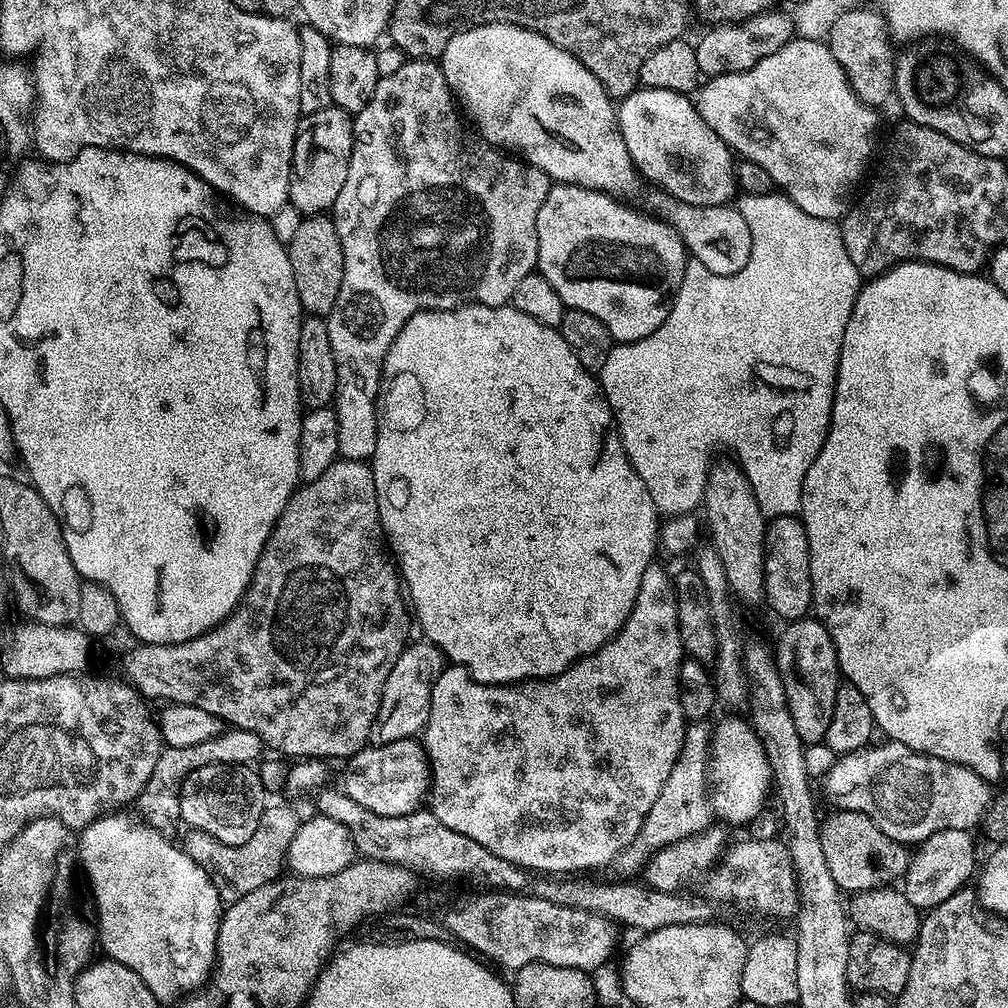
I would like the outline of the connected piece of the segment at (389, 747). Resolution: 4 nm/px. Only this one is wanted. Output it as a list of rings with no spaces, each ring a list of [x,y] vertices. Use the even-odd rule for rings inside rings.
[[[419,739],[399,740],[375,746],[365,746],[361,752],[347,757],[342,790],[358,804],[379,816],[401,816],[417,811],[425,803],[432,782],[432,770],[428,767],[428,755]]]

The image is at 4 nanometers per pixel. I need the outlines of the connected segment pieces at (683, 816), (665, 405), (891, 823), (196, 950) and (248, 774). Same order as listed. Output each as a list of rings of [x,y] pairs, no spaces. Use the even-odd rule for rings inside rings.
[[[693,720],[685,727],[678,762],[674,762],[674,770],[670,770],[670,778],[666,778],[662,794],[658,794],[650,814],[646,816],[646,822],[642,824],[642,830],[628,848],[629,857],[633,856],[639,862],[647,861],[658,850],[713,827],[714,800],[710,795],[710,786],[708,790],[708,772],[710,773],[710,761],[713,759],[713,729],[708,720]]]
[[[764,256],[764,260],[756,260],[756,264],[752,264],[752,268],[744,268],[742,266],[730,276],[719,276],[710,270],[706,270],[706,266],[689,262],[686,266],[686,274],[682,278],[682,286],[674,298],[674,306],[670,310],[666,322],[662,322],[662,326],[658,326],[658,330],[654,330],[654,334],[650,334],[641,340],[635,340],[629,344],[623,342],[613,343],[610,350],[610,358],[606,358],[606,366],[602,366],[602,370],[598,373],[600,389],[604,392],[604,397],[608,399],[608,405],[612,407],[612,419],[616,421],[616,428],[620,432],[620,441],[624,444],[624,449],[634,466],[634,470],[638,470],[638,478],[642,478],[642,482],[646,482],[646,490],[650,490],[650,498],[654,498],[654,506],[657,513],[663,514],[665,517],[695,513],[701,507],[704,491],[708,486],[709,473],[714,467],[712,455],[715,452],[722,451],[723,448],[736,455],[735,463],[744,472],[750,482],[750,486],[754,490],[754,498],[758,498],[758,506],[763,510],[765,517],[779,518],[782,516],[796,516],[799,513],[800,503],[802,502],[802,482],[806,478],[806,470],[810,470],[814,458],[818,458],[818,450],[822,450],[822,442],[826,442],[826,434],[832,421],[832,403],[834,402],[834,394],[836,393],[836,371],[840,365],[842,338],[846,334],[846,322],[850,322],[850,314],[854,310],[856,295],[860,292],[861,287],[862,277],[858,269],[854,266],[854,262],[851,262],[851,264],[788,264],[788,268],[776,268],[776,264],[768,264],[768,256]]]
[[[883,741],[880,746],[866,746],[856,752],[845,753],[824,778],[826,792],[841,811],[866,814],[888,838],[905,846],[928,839],[931,834],[944,834],[950,829],[972,830],[983,821],[994,798],[991,783],[974,770],[960,763],[927,756],[910,750],[896,741]]]
[[[112,810],[107,814],[97,816],[88,825],[82,829],[78,836],[78,864],[88,875],[88,884],[92,887],[92,900],[96,903],[96,920],[94,919],[94,928],[98,933],[98,944],[104,947],[103,955],[109,960],[117,960],[122,966],[126,966],[130,970],[134,970],[134,974],[138,974],[138,978],[142,978],[142,982],[150,990],[150,994],[154,994],[154,998],[160,1001],[161,1005],[168,1006],[177,999],[178,991],[176,988],[184,988],[180,990],[195,990],[207,981],[212,974],[212,966],[216,962],[216,943],[218,942],[218,934],[220,933],[220,918],[222,915],[222,901],[218,890],[210,882],[210,878],[206,874],[206,870],[202,870],[202,866],[198,866],[198,862],[194,862],[194,858],[190,858],[184,853],[183,847],[171,844],[167,840],[165,833],[161,829],[153,826],[151,823],[136,824],[132,828],[132,820],[127,816],[127,811]]]
[[[211,764],[198,766],[182,782],[180,791],[180,820],[188,823],[189,829],[197,828],[222,842],[226,846],[242,846],[250,842],[254,830],[258,830],[258,822],[262,814],[270,806],[270,794],[262,786],[262,778],[255,767],[246,764]]]

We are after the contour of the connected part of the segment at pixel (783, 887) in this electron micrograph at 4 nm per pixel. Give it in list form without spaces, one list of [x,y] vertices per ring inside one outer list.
[[[744,838],[741,844],[736,844],[727,851],[718,867],[711,873],[712,892],[724,900],[737,900],[740,904],[749,904],[760,912],[777,916],[780,920],[791,921],[800,911],[800,890],[796,885],[796,870],[788,853],[787,843],[783,839],[754,840]]]

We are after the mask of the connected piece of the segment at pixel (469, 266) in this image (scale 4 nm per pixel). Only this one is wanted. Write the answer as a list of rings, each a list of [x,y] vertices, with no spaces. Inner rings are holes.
[[[408,58],[392,73],[381,75],[378,86],[366,102],[361,112],[355,113],[352,121],[352,153],[350,154],[350,170],[346,174],[346,186],[342,186],[342,194],[334,202],[330,215],[336,224],[338,236],[342,242],[344,255],[344,273],[342,274],[342,290],[338,290],[338,302],[334,302],[326,319],[330,346],[336,359],[338,382],[334,407],[338,418],[338,450],[346,460],[371,461],[374,446],[378,446],[378,430],[376,417],[380,398],[380,381],[384,379],[384,359],[392,343],[412,316],[419,312],[441,312],[451,308],[463,308],[466,304],[481,304],[498,308],[511,301],[514,290],[522,278],[526,278],[537,267],[538,258],[538,210],[542,210],[542,202],[546,202],[546,194],[553,186],[553,180],[536,167],[512,154],[505,154],[499,148],[481,140],[479,135],[467,123],[460,121],[457,101],[448,87],[444,72],[439,63],[432,58]]]

